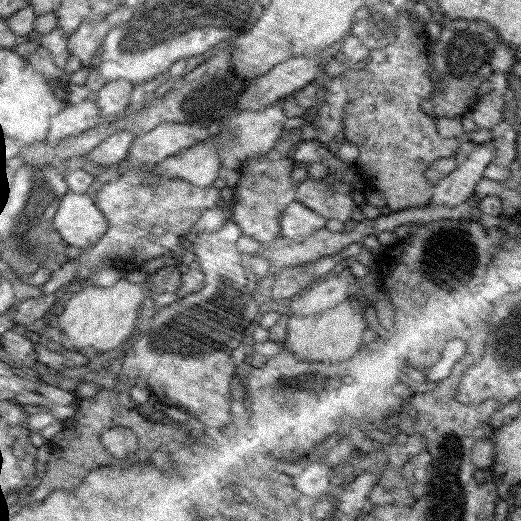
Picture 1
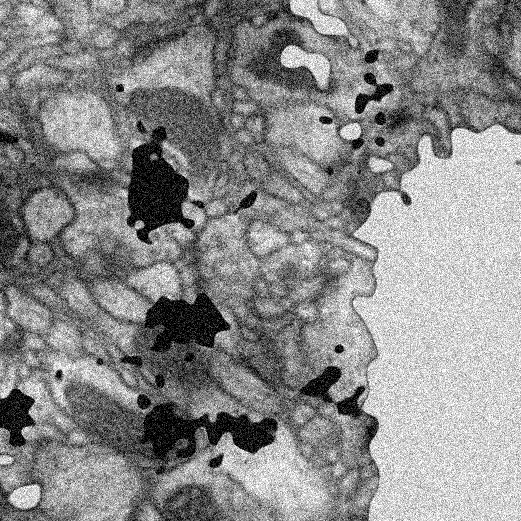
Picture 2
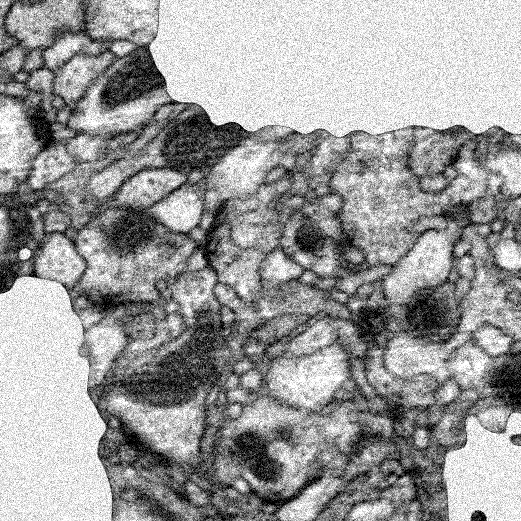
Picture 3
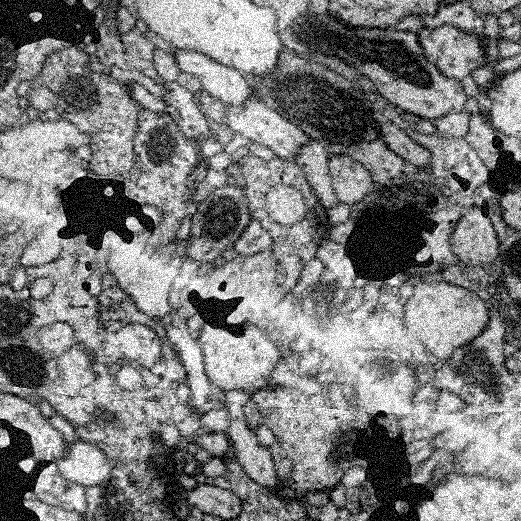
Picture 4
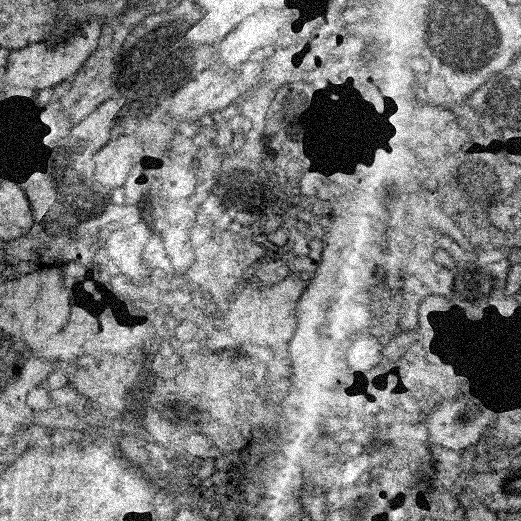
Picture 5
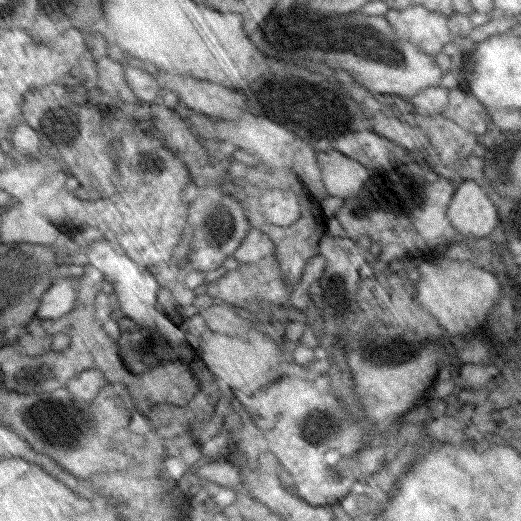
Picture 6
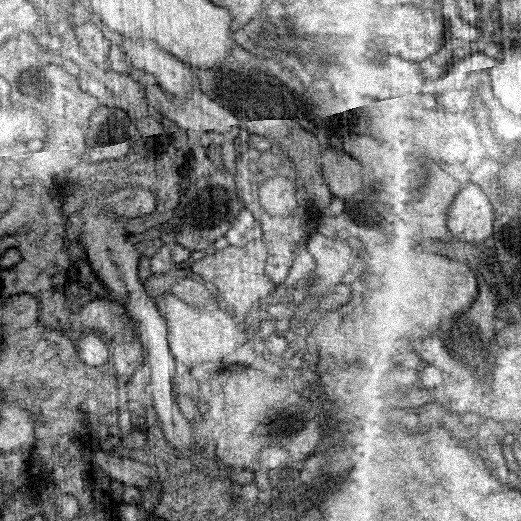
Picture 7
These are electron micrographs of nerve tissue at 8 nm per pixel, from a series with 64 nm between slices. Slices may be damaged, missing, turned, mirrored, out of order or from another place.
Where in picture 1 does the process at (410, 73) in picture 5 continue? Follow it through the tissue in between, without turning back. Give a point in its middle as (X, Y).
(501, 58)

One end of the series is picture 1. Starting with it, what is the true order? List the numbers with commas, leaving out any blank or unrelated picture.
1, 2, 3, 6, 4, 7, 5

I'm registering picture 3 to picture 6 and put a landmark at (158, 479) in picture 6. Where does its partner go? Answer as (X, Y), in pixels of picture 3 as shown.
(440, 447)

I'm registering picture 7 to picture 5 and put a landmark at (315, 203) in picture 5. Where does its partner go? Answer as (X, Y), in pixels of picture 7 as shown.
(141, 221)

